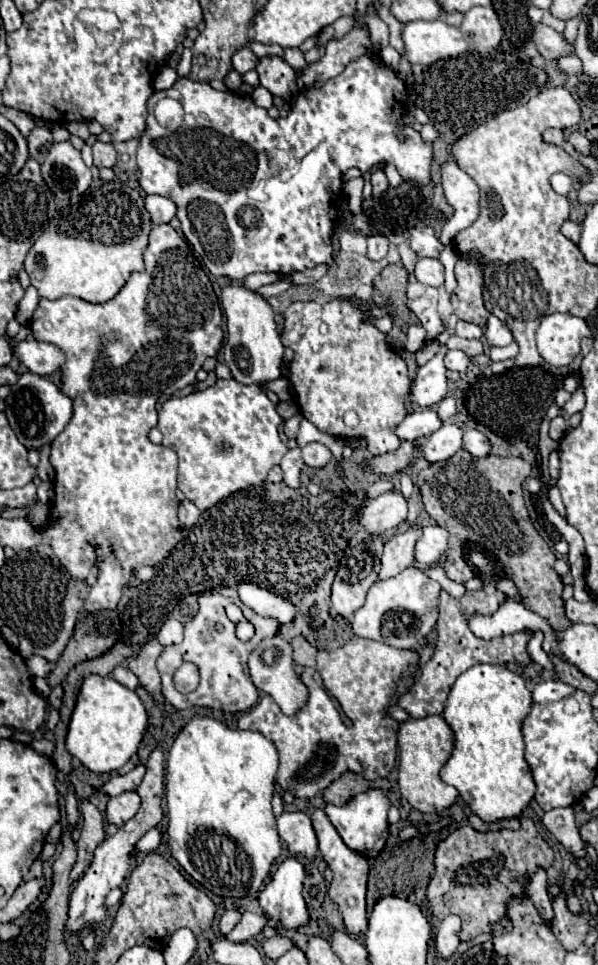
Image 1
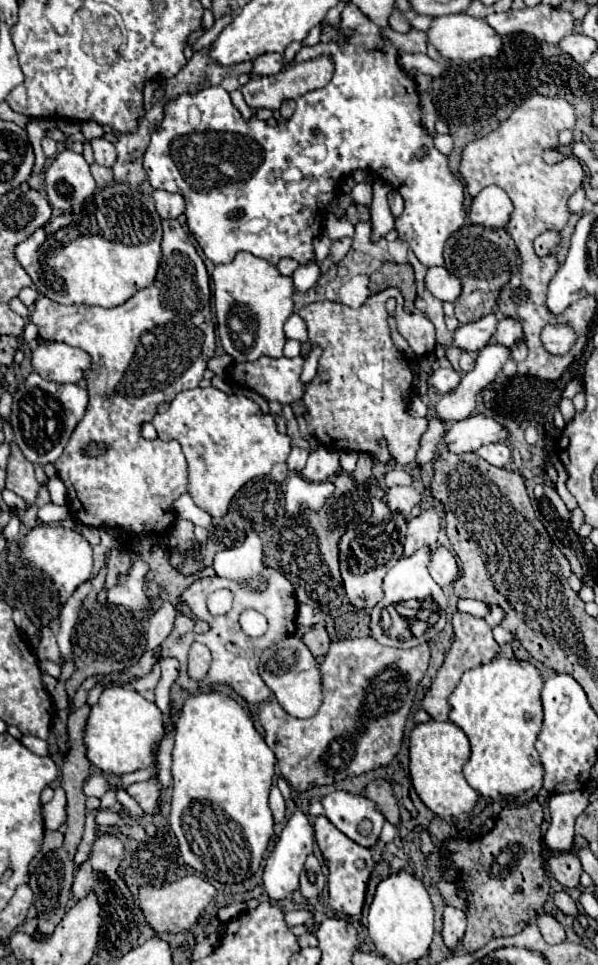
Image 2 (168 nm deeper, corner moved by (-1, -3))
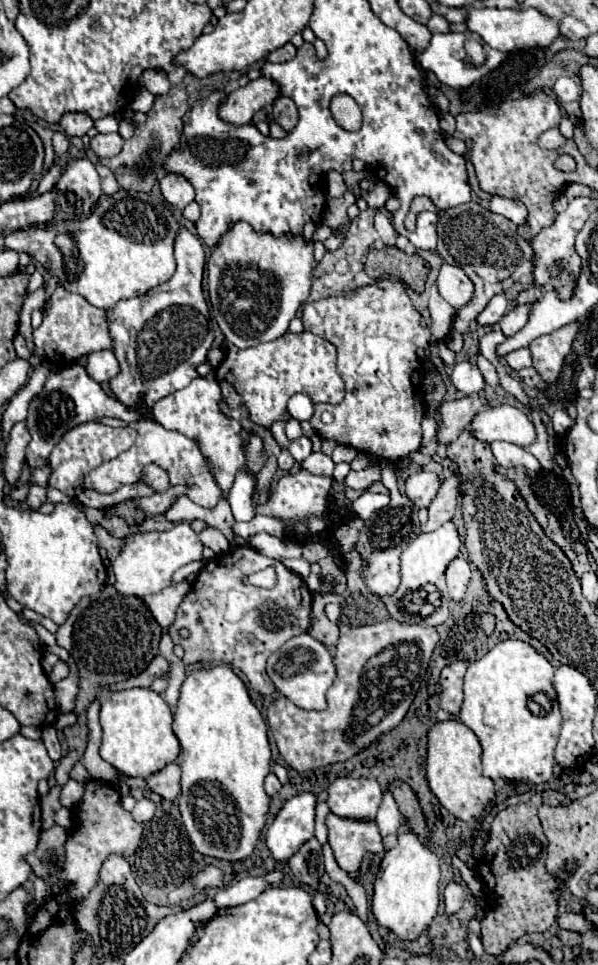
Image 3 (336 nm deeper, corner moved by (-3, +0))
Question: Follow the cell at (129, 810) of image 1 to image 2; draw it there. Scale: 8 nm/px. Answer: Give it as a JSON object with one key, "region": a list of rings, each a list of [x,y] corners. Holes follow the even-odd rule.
{"region":[[[147,781],[147,783],[133,783],[127,787],[127,793],[137,801],[141,803],[143,811],[153,815],[155,811],[155,803],[159,799],[159,785],[157,781]]]}

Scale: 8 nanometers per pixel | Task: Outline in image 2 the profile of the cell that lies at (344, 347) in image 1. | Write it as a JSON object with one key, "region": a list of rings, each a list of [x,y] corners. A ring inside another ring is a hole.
{"region":[[[389,287],[381,293],[371,295],[359,309],[351,309],[349,305],[335,303],[335,301],[321,301],[321,303],[311,303],[299,309],[299,317],[305,319],[309,339],[307,343],[301,343],[301,357],[309,357],[313,347],[319,347],[323,353],[319,357],[319,367],[315,379],[309,383],[303,395],[303,403],[307,407],[305,421],[309,433],[323,443],[327,449],[333,451],[357,451],[357,453],[367,453],[377,461],[387,463],[389,459],[395,459],[399,465],[407,465],[415,459],[419,439],[427,429],[427,419],[415,419],[407,413],[407,403],[409,403],[409,389],[413,383],[413,373],[405,361],[405,357],[395,349],[391,335],[389,335],[389,313],[385,309],[385,303],[389,297],[397,299],[397,327],[399,333],[409,341],[409,347],[413,349],[415,355],[425,355],[433,353],[435,349],[435,327],[431,321],[423,315],[407,315],[403,311],[403,297],[395,287]],[[385,439],[387,445],[381,445],[379,441]]]}

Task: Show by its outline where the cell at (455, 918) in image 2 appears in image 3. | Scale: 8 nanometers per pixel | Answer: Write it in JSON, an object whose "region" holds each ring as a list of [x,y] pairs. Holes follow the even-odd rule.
{"region":[[[449,880],[449,884],[445,886],[443,896],[445,896],[445,910],[447,910],[449,914],[455,914],[455,912],[463,906],[463,900],[465,900],[465,888],[463,888],[459,882]]]}

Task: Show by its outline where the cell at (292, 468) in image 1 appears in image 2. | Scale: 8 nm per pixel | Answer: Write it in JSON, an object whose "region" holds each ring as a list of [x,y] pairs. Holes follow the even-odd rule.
{"region":[[[293,447],[291,453],[289,453],[289,459],[287,459],[287,467],[289,467],[289,471],[301,471],[301,469],[305,467],[307,457],[309,457],[309,451],[299,449],[299,447]]]}

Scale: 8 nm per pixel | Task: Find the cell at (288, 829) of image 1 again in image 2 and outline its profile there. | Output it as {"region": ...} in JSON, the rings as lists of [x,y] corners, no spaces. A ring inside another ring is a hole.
{"region":[[[275,785],[271,787],[269,805],[271,805],[271,811],[273,811],[275,821],[285,821],[285,801],[283,801],[283,797],[281,797],[281,793],[279,793],[279,789]]]}

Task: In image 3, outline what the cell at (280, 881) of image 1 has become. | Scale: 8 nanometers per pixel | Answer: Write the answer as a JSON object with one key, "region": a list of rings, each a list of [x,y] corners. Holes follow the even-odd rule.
{"region":[[[303,792],[289,798],[275,820],[267,828],[267,848],[277,862],[287,862],[305,840],[313,838],[315,830],[315,802],[313,792]]]}

